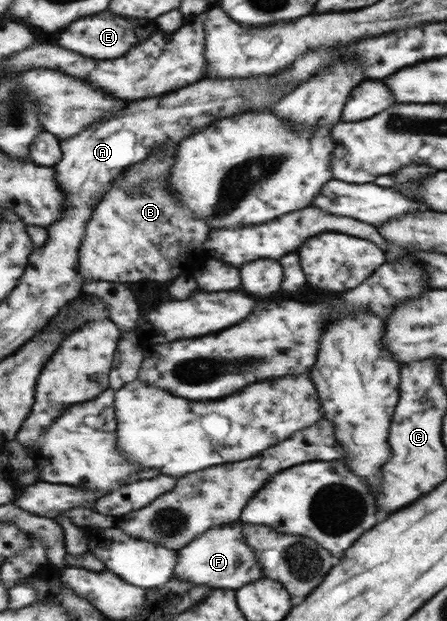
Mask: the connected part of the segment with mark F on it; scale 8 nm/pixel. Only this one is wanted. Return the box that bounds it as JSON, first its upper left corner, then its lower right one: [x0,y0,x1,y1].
[174,521,264,590]

